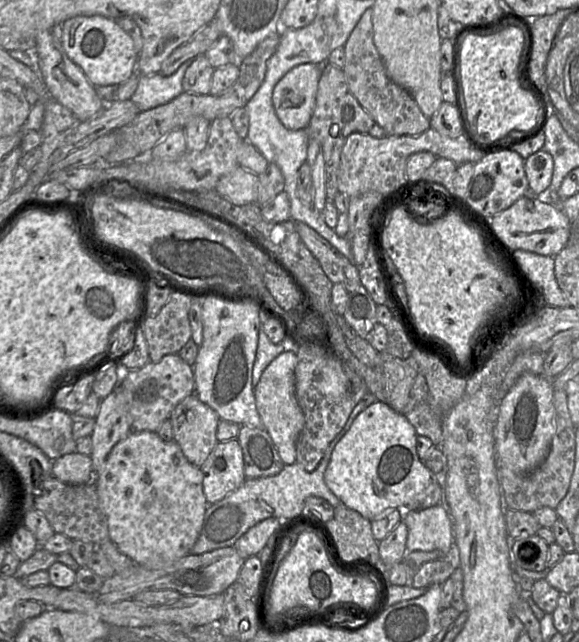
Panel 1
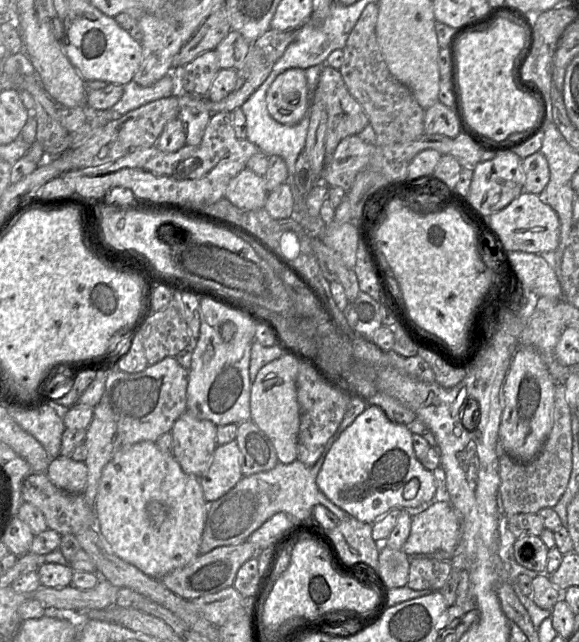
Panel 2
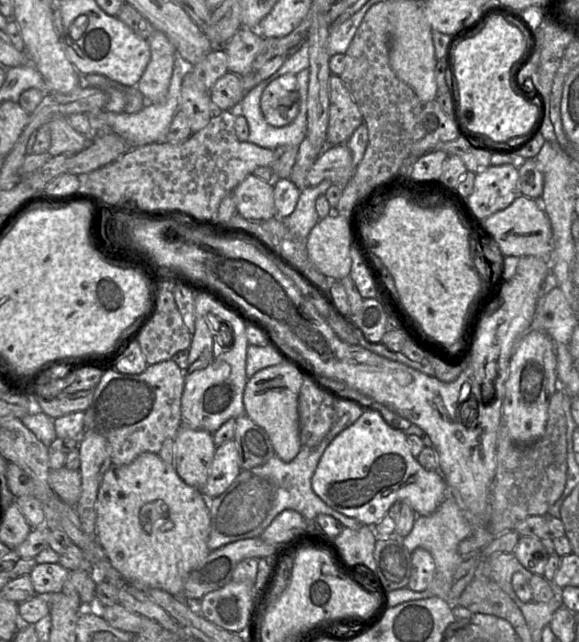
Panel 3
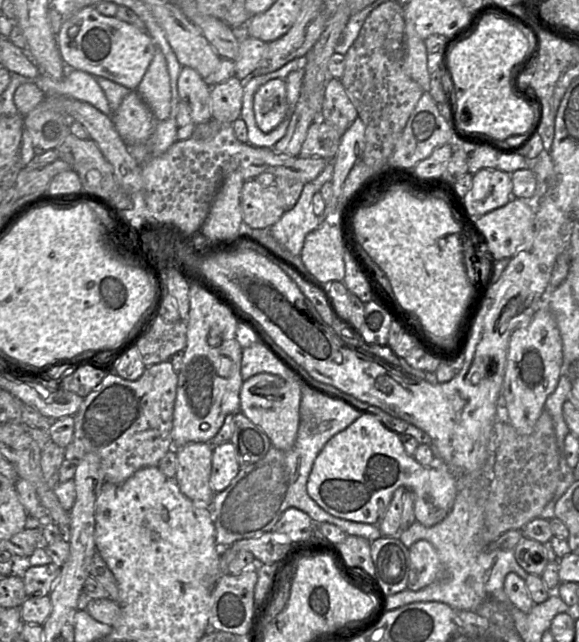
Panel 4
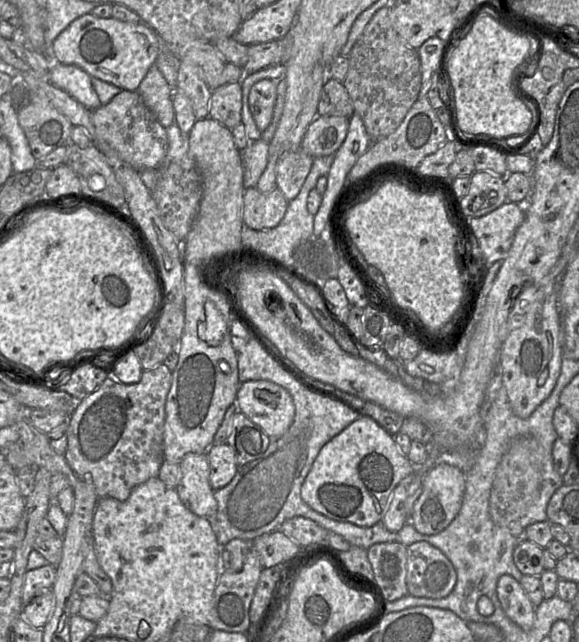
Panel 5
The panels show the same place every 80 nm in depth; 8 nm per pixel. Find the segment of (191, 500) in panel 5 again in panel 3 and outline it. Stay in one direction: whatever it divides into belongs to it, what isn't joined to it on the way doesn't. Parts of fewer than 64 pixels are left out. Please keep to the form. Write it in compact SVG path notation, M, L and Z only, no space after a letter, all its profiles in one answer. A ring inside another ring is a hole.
M180 427L174 440L176 472L187 485L202 491L216 451L213 434Z

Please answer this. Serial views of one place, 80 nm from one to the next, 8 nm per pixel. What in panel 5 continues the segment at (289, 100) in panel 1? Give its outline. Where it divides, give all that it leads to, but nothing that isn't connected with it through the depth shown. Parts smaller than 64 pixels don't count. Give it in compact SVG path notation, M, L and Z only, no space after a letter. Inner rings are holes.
M273 80L258 81L252 86L249 93L249 108L260 131L264 131L272 119L277 98L277 85Z

